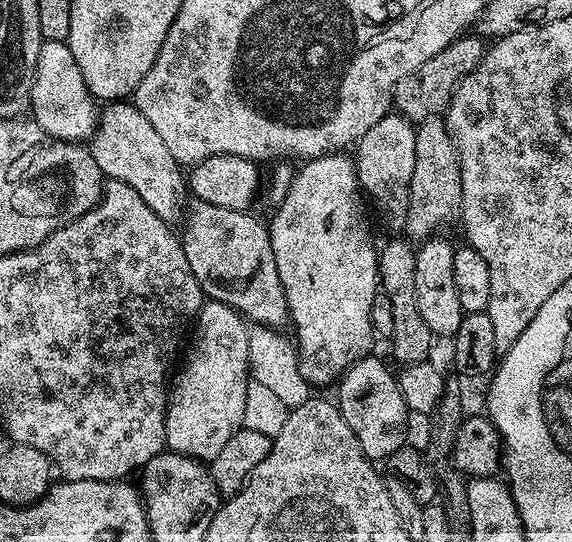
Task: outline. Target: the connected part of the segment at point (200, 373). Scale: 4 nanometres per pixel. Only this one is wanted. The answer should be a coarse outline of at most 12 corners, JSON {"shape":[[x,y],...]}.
{"shape":[[208,300],[169,385],[170,452],[207,463],[243,424],[249,325]]}

